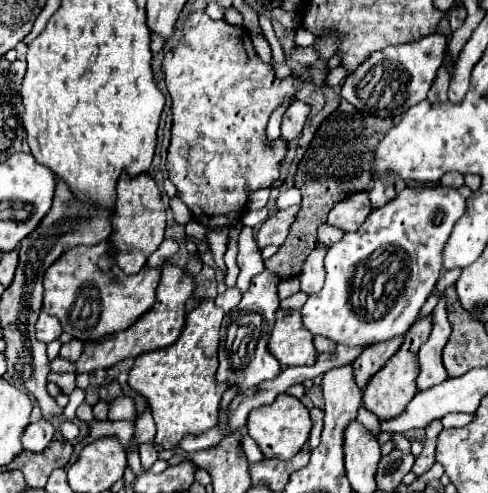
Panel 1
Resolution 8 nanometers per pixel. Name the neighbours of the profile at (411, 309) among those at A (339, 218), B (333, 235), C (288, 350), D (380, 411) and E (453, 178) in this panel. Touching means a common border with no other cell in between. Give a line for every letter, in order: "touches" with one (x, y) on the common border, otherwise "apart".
A: touches (360, 224)
B: touches (338, 240)
C: touches (303, 325)
D: touches (410, 326)
E: touches (447, 186)

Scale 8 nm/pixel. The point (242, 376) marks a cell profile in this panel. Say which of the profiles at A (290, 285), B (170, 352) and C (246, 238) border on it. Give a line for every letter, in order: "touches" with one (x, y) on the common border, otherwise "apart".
A: touches (277, 291)
B: touches (217, 354)
C: touches (252, 278)

